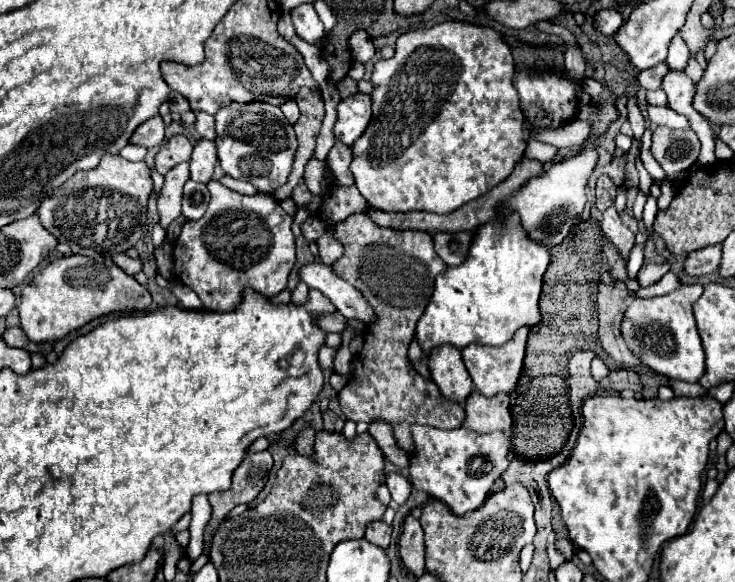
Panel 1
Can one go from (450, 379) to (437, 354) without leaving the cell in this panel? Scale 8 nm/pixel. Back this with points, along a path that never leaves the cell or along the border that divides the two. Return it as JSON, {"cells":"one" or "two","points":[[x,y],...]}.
{"cells":"one","points":[[437,372]]}

